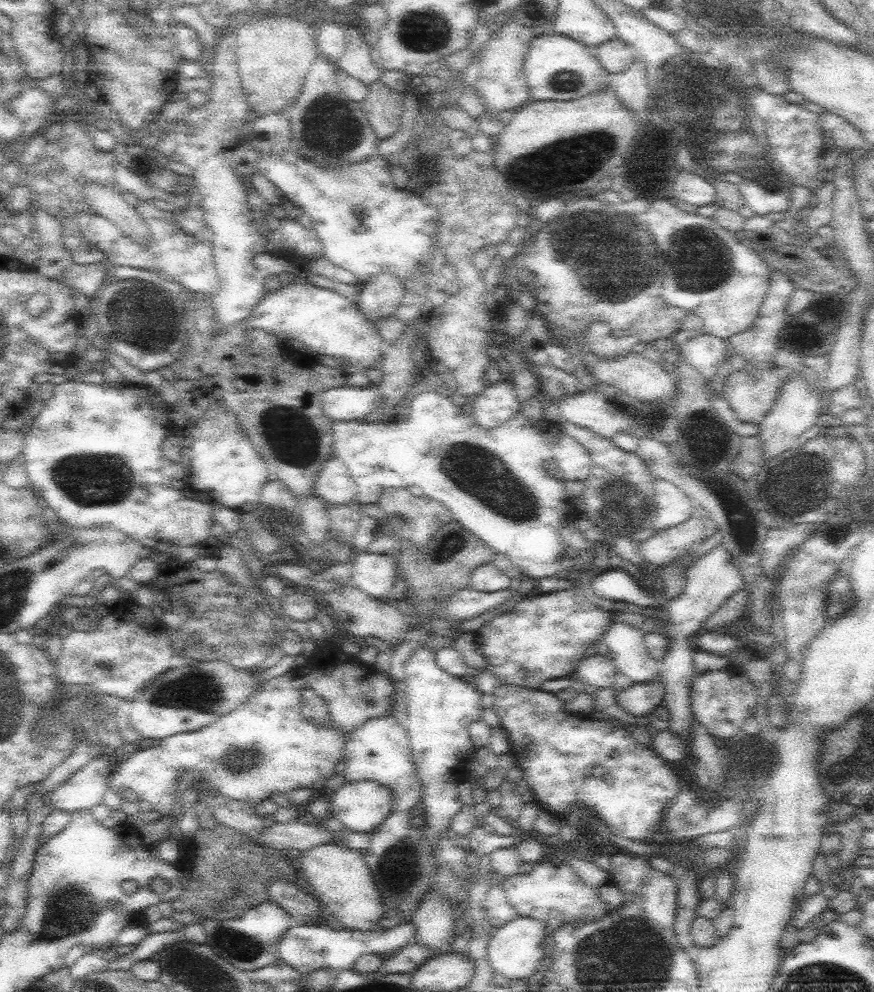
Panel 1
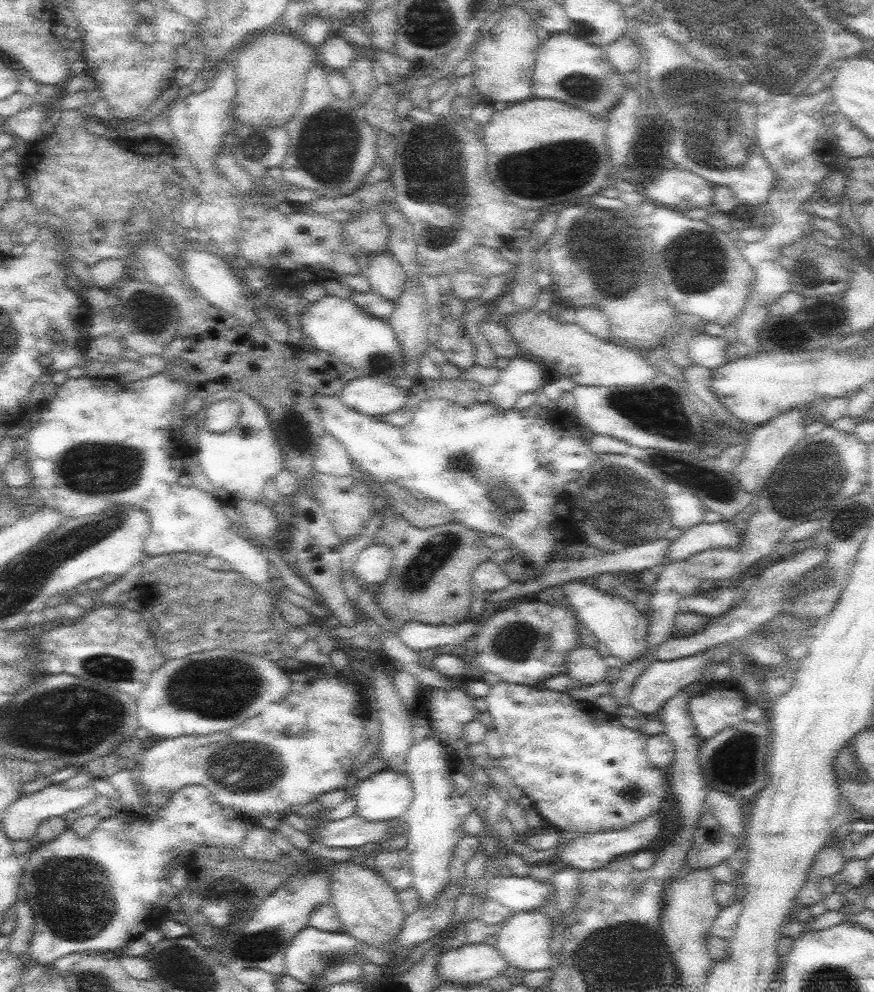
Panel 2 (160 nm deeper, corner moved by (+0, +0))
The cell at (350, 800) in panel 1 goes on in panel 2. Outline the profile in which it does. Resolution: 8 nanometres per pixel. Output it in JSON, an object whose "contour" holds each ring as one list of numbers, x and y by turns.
{"contour":[[382,769,349,788,349,798,356,802,354,816,368,822,401,819,413,800,412,782,405,773]]}

